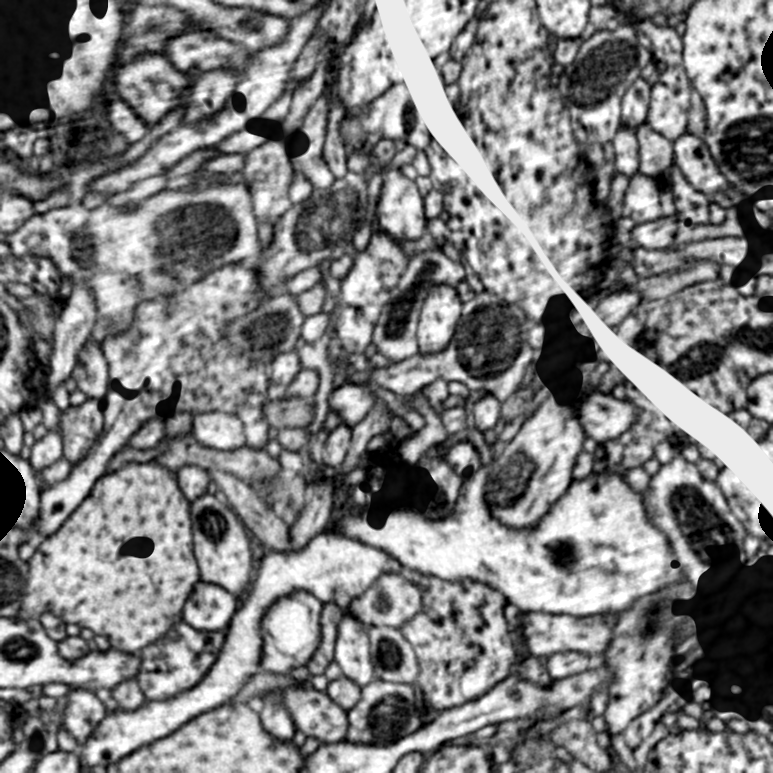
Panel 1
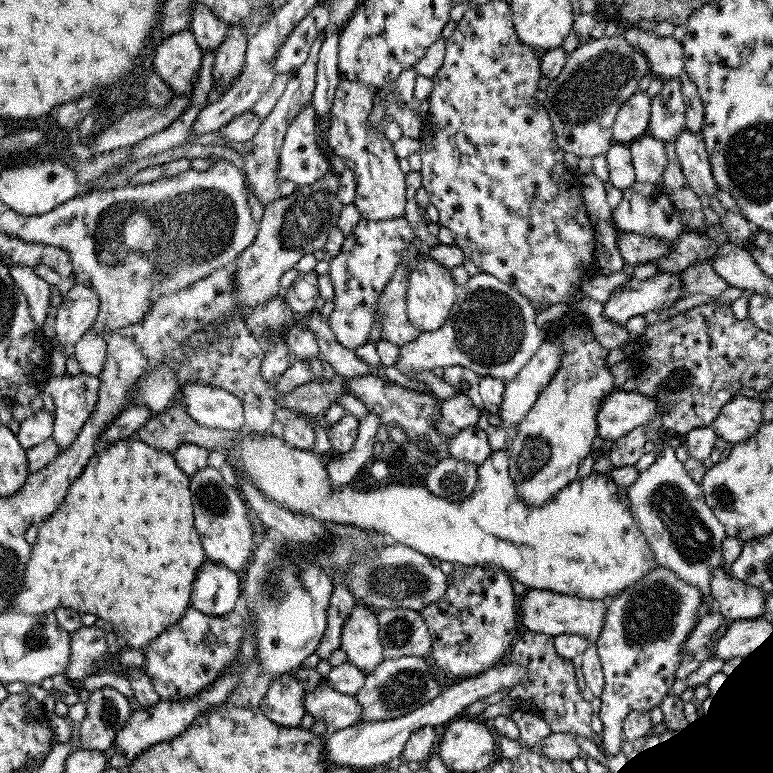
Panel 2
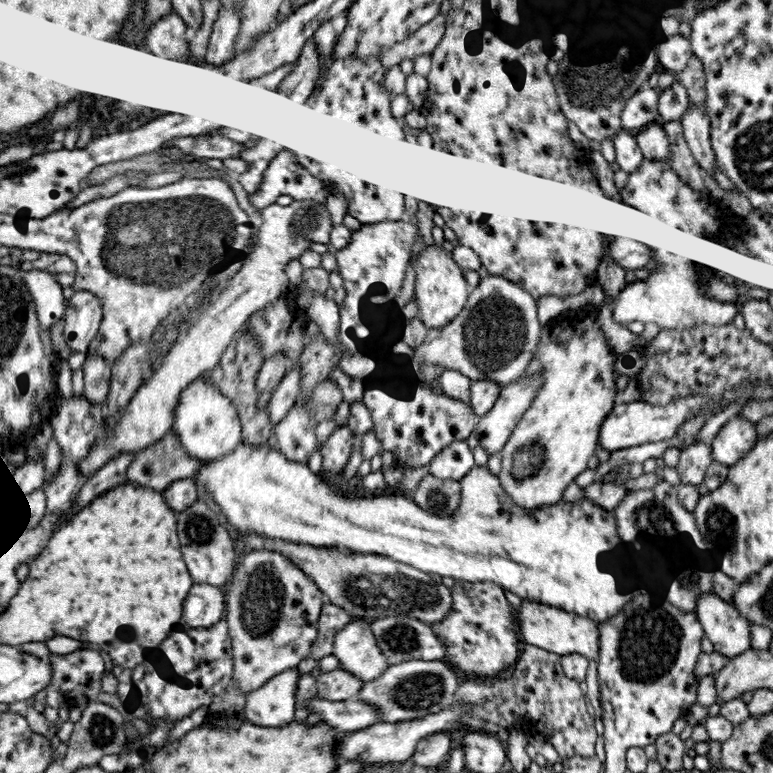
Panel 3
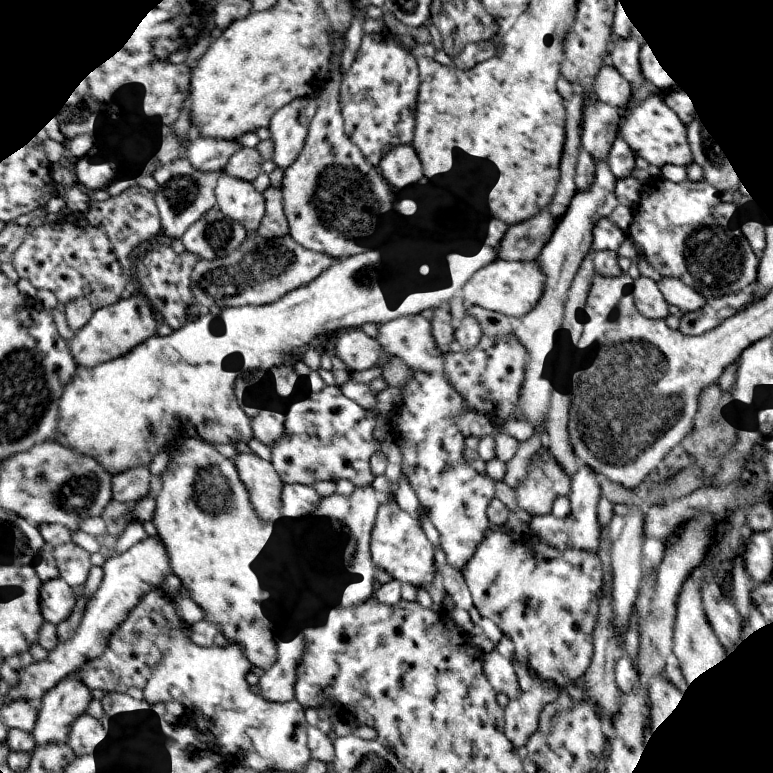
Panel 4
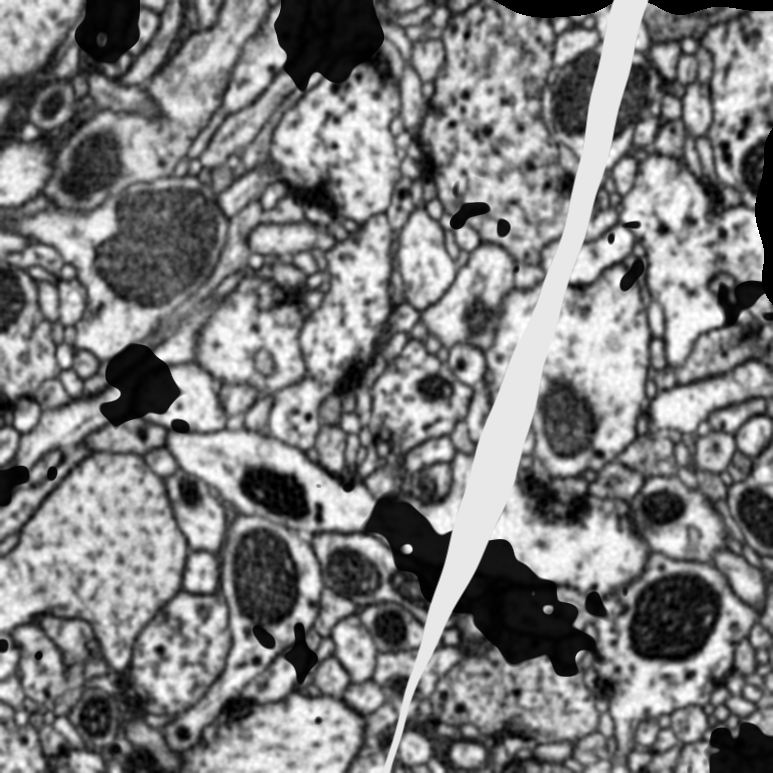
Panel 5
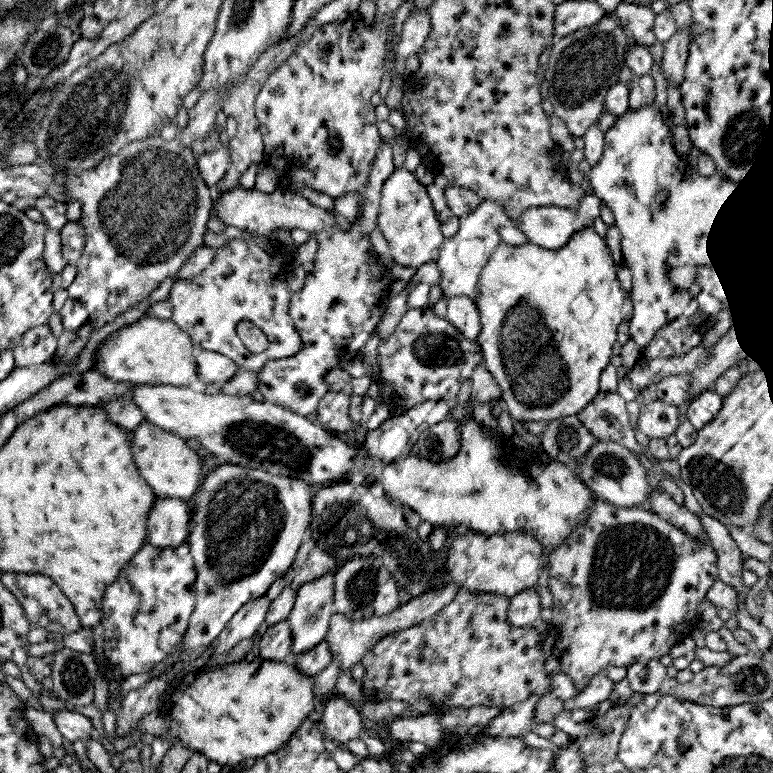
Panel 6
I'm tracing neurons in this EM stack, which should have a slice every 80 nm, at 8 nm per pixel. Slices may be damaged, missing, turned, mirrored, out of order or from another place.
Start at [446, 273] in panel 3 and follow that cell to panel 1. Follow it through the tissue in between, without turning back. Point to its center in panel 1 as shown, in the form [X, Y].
[442, 308]

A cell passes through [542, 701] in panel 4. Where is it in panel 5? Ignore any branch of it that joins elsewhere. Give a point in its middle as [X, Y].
[427, 60]

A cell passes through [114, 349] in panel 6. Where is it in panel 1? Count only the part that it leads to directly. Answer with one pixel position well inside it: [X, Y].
[220, 431]

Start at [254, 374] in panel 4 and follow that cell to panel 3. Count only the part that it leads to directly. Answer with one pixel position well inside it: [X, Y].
[435, 497]

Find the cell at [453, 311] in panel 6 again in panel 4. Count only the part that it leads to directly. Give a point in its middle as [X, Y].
[299, 500]

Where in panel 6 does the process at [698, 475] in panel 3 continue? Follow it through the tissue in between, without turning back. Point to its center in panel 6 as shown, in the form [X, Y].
[659, 420]

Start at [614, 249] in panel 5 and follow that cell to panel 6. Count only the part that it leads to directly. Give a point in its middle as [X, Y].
[547, 228]

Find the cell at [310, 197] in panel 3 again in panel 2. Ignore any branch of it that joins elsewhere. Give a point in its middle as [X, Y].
[299, 160]

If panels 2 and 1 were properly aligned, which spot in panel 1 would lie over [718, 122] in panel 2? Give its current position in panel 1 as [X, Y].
[715, 114]

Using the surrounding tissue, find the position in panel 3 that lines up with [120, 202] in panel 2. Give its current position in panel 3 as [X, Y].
[119, 207]

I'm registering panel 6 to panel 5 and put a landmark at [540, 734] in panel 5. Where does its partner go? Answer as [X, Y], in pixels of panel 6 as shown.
[486, 707]

